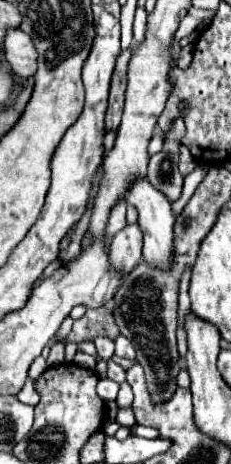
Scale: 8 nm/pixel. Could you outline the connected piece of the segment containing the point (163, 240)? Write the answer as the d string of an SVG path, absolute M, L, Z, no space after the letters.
M138 177L130 183L126 189L126 203L134 205L138 211L138 225L140 231L144 233L144 251L142 259L154 267L168 269L172 265L172 225L174 225L174 213L172 213L172 203L164 193L158 193L154 185L150 185L148 177Z

